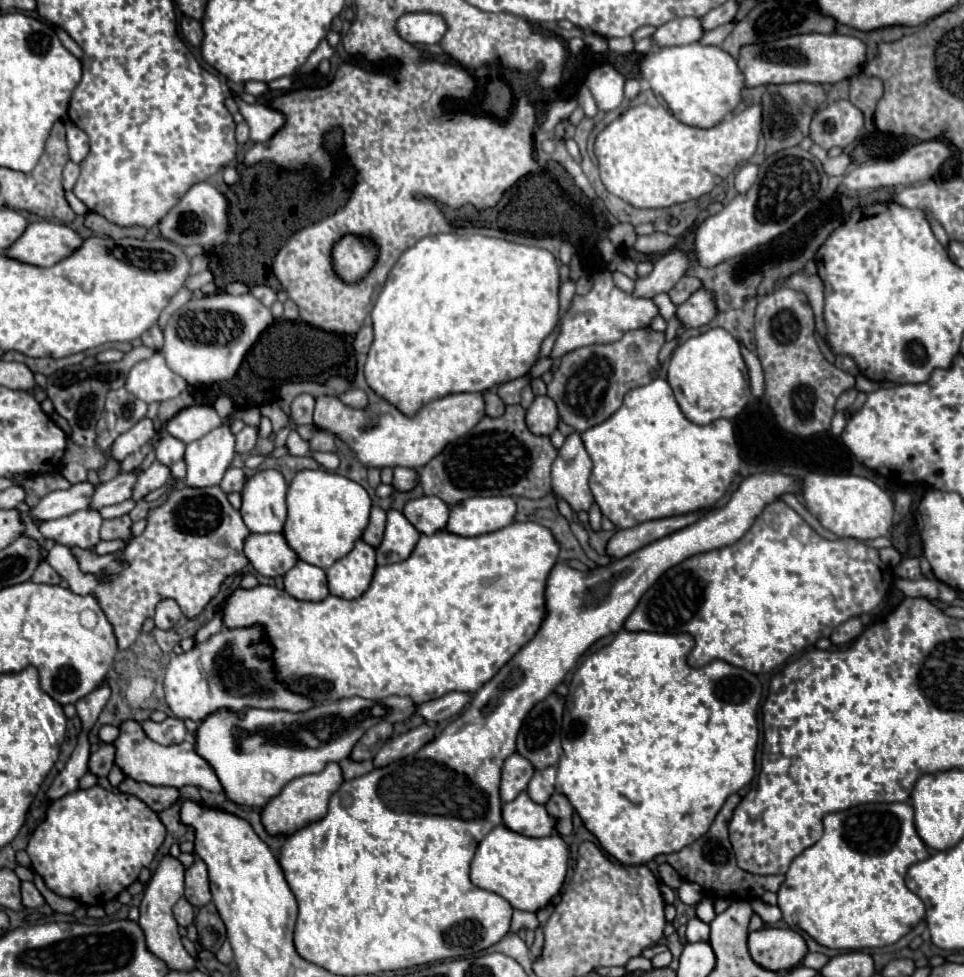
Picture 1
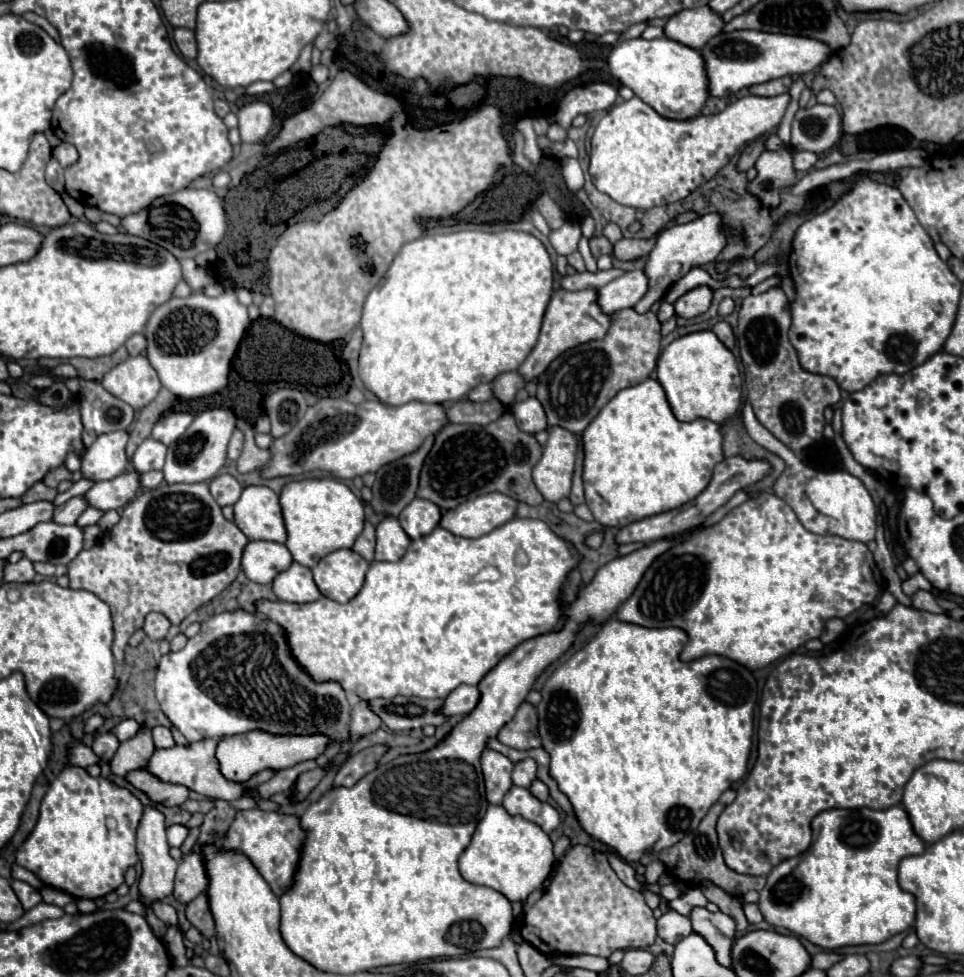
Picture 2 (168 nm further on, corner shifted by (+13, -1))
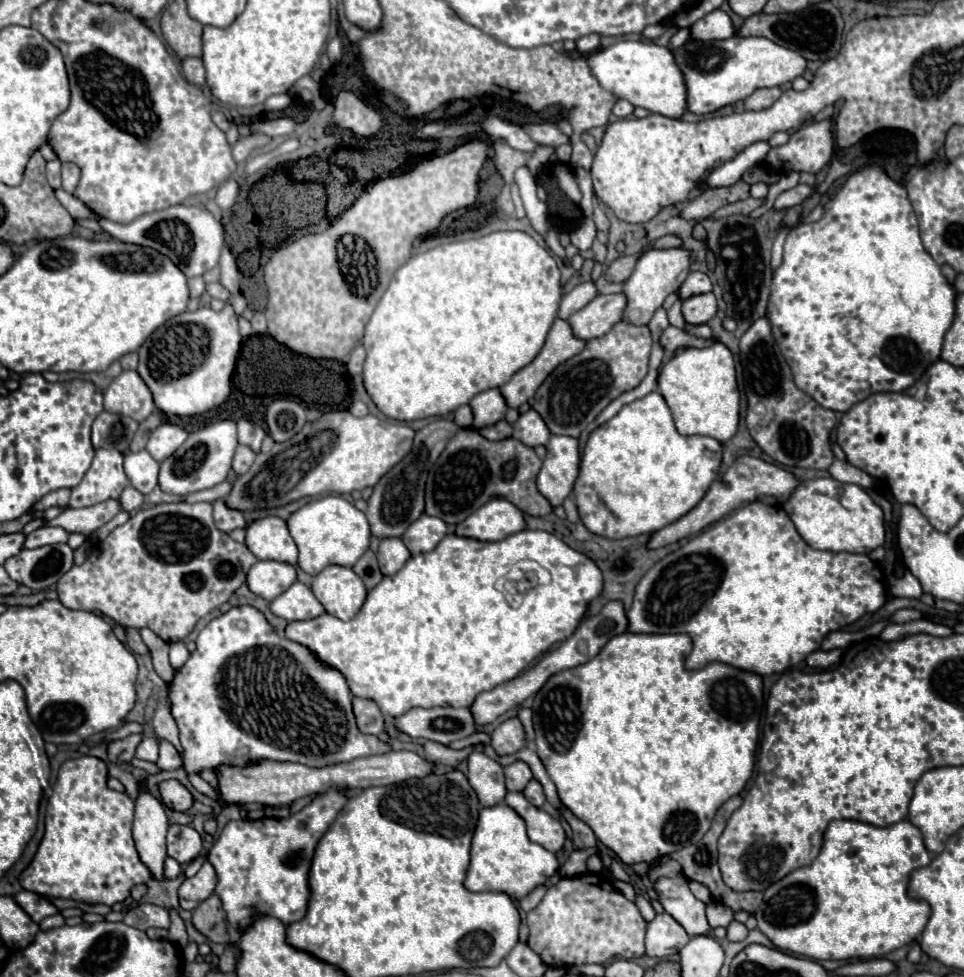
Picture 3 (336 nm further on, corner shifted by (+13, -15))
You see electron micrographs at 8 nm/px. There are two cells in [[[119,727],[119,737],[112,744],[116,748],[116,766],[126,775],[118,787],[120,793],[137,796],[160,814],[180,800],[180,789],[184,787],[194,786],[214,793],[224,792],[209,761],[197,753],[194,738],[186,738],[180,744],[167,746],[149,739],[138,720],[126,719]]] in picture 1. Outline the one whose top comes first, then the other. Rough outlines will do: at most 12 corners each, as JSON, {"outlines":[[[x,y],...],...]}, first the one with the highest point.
{"outlines":[[[138,720],[119,727],[116,766],[152,786],[223,785],[194,738],[167,746]],[[125,777],[118,790],[158,814],[180,800],[180,789]]]}

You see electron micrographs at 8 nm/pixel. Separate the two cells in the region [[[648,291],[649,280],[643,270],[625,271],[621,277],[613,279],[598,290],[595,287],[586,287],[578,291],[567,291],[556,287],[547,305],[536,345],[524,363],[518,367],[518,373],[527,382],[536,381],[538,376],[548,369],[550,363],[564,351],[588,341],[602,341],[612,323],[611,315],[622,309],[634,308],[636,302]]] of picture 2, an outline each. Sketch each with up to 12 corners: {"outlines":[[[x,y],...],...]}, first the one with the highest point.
{"outlines":[[[625,271],[597,290],[601,312],[634,308],[649,291],[645,271]],[[556,287],[518,373],[536,381],[564,351],[602,341],[595,287]]]}

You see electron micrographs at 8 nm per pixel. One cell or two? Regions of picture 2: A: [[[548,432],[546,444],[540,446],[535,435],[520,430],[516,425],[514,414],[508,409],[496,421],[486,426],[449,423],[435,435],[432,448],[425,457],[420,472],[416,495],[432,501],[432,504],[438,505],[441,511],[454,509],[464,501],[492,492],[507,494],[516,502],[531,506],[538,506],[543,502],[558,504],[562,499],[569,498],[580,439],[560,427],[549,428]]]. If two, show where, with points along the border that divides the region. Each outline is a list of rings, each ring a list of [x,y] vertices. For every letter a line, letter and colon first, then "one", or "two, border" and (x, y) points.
A: two, border (543, 446), (541, 456), (530, 473), (535, 488), (545, 501)

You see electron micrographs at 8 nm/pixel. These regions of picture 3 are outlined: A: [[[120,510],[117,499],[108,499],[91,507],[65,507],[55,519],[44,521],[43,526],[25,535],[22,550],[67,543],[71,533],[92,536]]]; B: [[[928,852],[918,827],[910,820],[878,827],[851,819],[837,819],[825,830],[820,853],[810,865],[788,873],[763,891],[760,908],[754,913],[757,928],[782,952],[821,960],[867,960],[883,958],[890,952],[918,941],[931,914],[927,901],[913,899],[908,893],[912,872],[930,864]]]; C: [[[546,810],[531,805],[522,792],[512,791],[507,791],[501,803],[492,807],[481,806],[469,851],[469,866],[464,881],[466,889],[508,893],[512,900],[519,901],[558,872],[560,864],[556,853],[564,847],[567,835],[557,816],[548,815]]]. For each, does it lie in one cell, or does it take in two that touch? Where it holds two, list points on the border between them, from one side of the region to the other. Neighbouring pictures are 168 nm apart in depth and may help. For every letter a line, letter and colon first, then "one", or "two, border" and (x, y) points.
A: two, border (43, 526), (60, 526), (68, 534)
B: one
C: two, border (503, 802), (525, 822), (527, 836), (555, 854)

